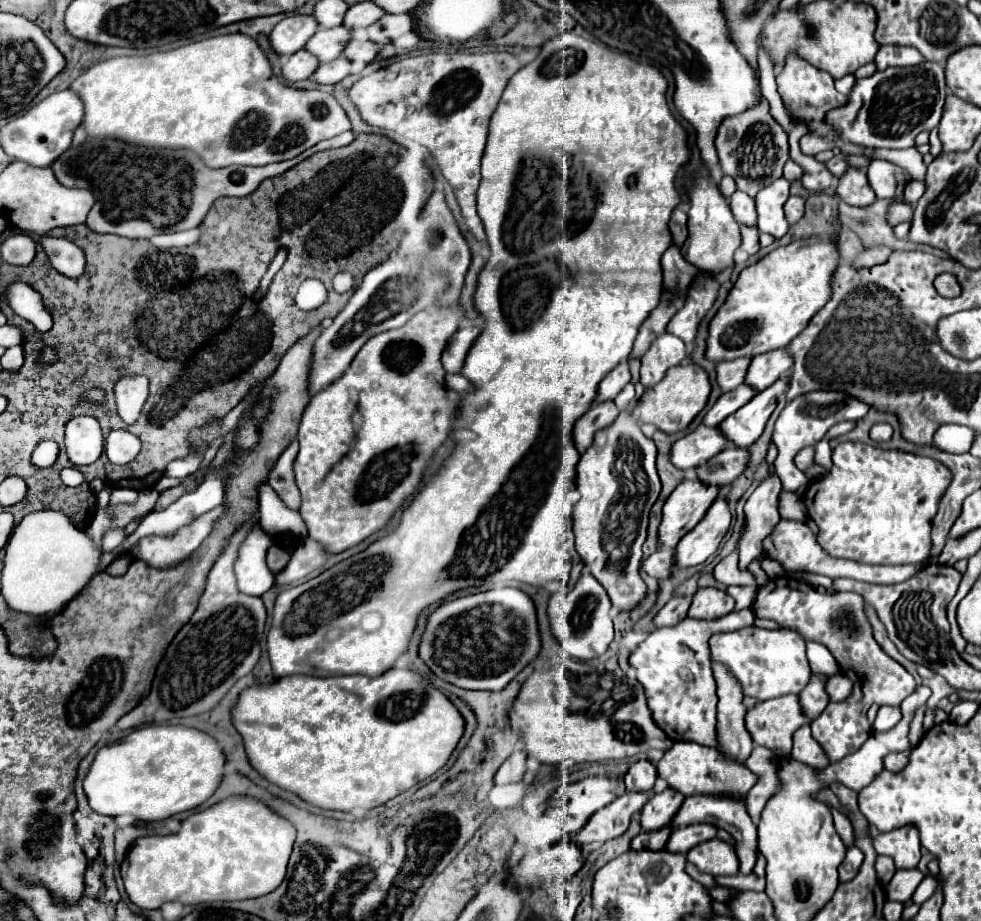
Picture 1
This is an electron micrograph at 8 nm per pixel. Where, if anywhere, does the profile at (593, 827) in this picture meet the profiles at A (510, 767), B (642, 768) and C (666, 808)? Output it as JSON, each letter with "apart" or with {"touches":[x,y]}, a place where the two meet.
{"A":"apart","B":{"touches":[639,791]},"C":{"touches":[645,803]}}

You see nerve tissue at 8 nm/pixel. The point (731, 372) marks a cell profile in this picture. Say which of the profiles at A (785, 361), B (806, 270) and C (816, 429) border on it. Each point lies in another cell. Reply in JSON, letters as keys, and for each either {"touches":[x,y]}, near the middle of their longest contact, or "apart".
{"A":{"touches":[747,369]},"B":{"touches":[734,358]},"C":"apart"}

